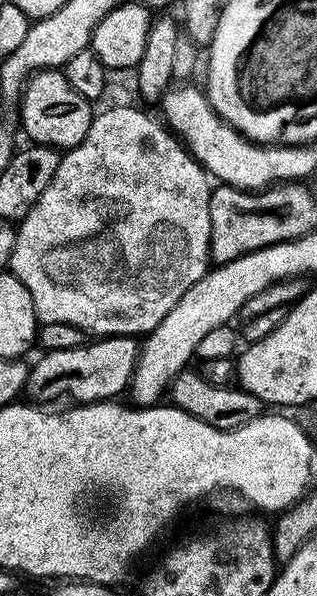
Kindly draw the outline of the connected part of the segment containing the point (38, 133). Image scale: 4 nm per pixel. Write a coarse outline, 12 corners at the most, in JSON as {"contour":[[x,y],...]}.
{"contour":[[63,69],[39,70],[18,109],[25,139],[73,150],[93,103]]}

